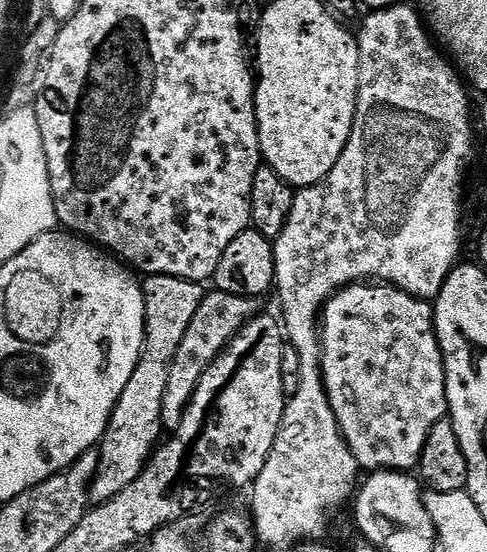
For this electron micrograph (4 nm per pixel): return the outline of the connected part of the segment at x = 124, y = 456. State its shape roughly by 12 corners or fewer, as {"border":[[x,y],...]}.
{"border":[[150,275],[145,345],[101,437],[89,498],[141,476],[163,435],[169,366],[207,294]]}

